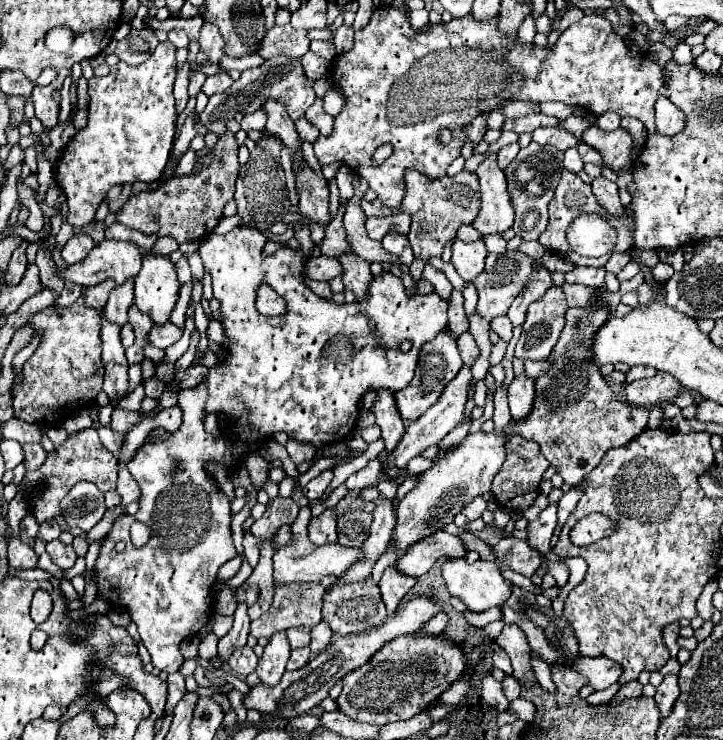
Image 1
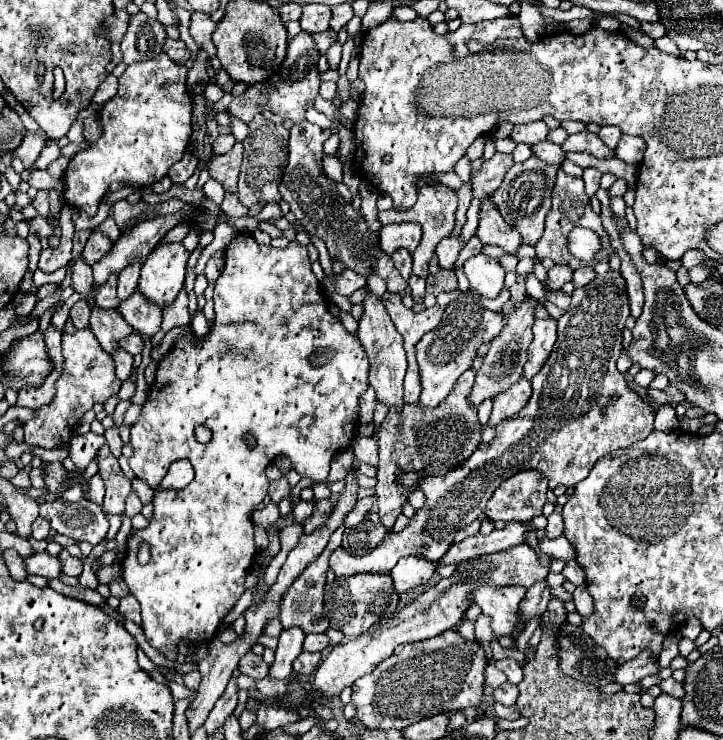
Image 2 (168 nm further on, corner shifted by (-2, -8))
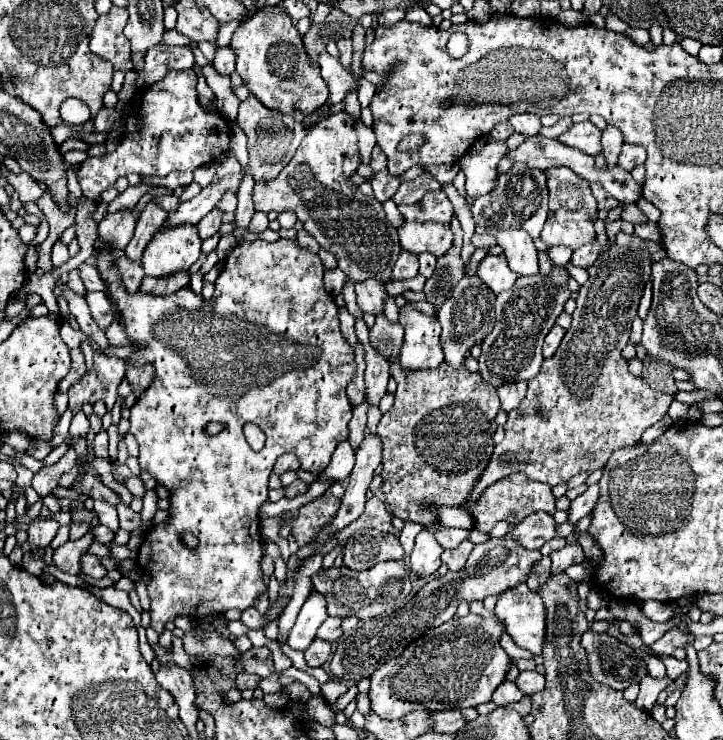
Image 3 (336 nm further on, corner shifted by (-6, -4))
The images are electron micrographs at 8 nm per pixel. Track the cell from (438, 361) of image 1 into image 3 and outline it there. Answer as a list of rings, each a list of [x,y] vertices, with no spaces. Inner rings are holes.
[[[465,276],[454,287],[452,297],[440,307],[438,321],[442,325],[442,349],[446,355],[446,363],[456,369],[462,367],[464,359],[470,355],[472,345],[480,345],[486,339],[486,333],[495,324],[494,303],[496,295],[477,276]]]

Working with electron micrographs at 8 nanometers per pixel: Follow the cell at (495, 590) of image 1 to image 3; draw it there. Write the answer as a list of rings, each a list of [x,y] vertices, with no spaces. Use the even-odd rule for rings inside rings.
[[[522,583],[498,597],[494,613],[502,619],[518,647],[542,655],[546,643],[546,605],[540,595],[532,593],[528,585]]]

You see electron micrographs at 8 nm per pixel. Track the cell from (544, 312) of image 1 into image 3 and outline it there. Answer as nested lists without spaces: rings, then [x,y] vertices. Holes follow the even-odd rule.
[[[554,325],[554,327],[550,329],[550,333],[548,333],[546,339],[544,339],[544,357],[552,357],[552,355],[554,355],[554,351],[558,349],[564,333],[566,333],[566,329],[562,329],[562,327],[558,327],[558,325]]]

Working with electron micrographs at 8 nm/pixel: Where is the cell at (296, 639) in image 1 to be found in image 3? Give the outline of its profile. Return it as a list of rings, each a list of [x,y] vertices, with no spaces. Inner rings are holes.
[[[328,617],[320,629],[318,629],[318,635],[320,639],[326,639],[326,641],[336,641],[340,635],[342,635],[342,619],[340,617]]]

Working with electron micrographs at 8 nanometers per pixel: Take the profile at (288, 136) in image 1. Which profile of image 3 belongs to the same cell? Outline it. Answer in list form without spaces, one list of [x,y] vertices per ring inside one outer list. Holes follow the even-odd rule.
[[[346,111],[334,113],[328,119],[308,129],[308,135],[300,143],[296,155],[274,179],[254,185],[254,193],[252,193],[254,209],[262,213],[294,211],[298,221],[320,243],[320,247],[338,255],[338,267],[354,283],[360,283],[366,279],[378,279],[386,283],[390,281],[394,261],[398,259],[398,253],[400,253],[398,229],[386,221],[382,203],[362,203],[366,197],[358,191],[358,187],[354,187],[350,179],[358,167],[360,167],[360,153],[358,153],[358,135],[354,131],[354,119]]]

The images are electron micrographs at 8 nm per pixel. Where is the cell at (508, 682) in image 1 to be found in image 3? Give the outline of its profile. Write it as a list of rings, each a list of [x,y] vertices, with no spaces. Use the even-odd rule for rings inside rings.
[[[504,681],[492,695],[492,701],[498,705],[498,707],[504,707],[504,705],[510,705],[514,701],[520,701],[522,699],[522,693],[520,689],[516,687],[516,683],[510,683],[510,681]]]

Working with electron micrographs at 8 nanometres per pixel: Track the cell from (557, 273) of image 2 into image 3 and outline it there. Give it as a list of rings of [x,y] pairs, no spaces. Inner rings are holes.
[[[592,241],[590,245],[576,249],[574,255],[572,255],[572,261],[578,267],[590,267],[600,257],[600,253],[602,253],[602,245],[598,241]]]

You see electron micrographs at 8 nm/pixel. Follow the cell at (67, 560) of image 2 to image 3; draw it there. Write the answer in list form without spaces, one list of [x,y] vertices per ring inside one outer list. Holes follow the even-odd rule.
[[[86,553],[86,555],[82,557],[82,573],[90,575],[90,577],[94,577],[94,579],[102,579],[108,571],[106,571],[106,567],[100,563],[100,559],[98,559],[96,555]]]

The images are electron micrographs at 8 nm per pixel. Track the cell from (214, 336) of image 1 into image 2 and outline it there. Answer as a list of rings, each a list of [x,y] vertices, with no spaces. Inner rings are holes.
[[[196,311],[196,315],[194,315],[194,321],[192,321],[192,329],[194,329],[194,335],[196,335],[196,339],[206,339],[206,333],[204,333],[204,325],[208,325],[206,323],[206,317],[202,315],[202,311]]]

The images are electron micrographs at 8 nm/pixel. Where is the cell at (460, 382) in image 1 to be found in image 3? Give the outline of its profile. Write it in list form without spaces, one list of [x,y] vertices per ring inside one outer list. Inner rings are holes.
[[[552,267],[548,275],[518,277],[512,289],[496,297],[496,325],[484,339],[478,359],[482,377],[494,387],[518,379],[528,381],[540,371],[544,339],[570,299],[570,291],[566,291],[568,279],[570,273],[566,267]]]

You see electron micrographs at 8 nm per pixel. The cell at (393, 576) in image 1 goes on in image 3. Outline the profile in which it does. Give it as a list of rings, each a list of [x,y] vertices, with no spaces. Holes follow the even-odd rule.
[[[422,529],[416,537],[416,545],[410,555],[410,569],[416,575],[432,575],[440,567],[440,555],[442,555],[442,545],[436,541],[432,531]]]

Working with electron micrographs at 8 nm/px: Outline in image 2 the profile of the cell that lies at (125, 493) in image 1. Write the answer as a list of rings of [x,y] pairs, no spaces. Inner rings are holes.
[[[134,477],[132,479],[132,491],[140,497],[140,501],[146,505],[146,503],[150,503],[152,501],[152,495],[154,495],[154,489],[150,487],[150,485],[146,485],[142,479],[138,479],[138,477]]]

